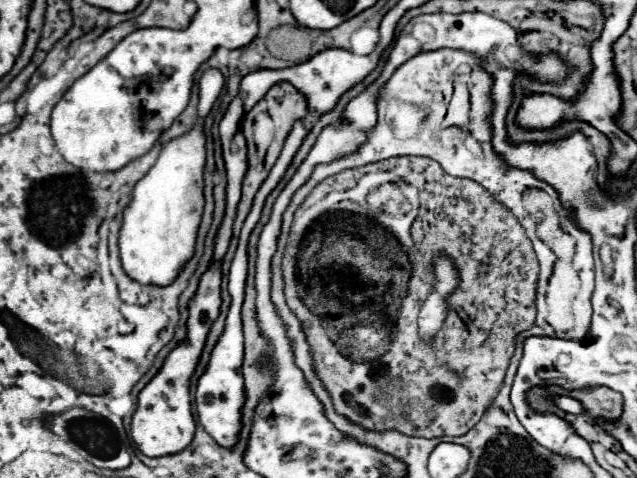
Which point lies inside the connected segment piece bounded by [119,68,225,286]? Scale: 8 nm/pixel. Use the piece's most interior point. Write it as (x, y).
(159, 231)

